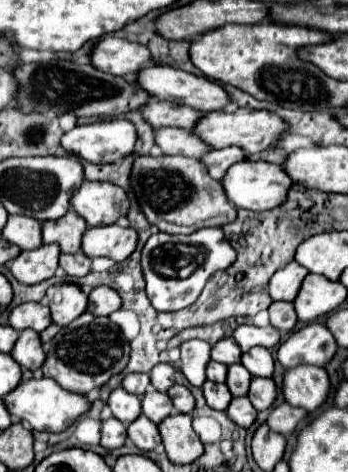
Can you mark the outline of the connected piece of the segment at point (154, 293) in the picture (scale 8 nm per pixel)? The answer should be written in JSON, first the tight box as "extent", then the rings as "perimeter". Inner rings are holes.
{"extent":[142,228,236,312],"perimeter":[[[202,228],[188,236],[172,236],[156,232],[142,248],[142,272],[146,278],[146,292],[158,312],[176,312],[196,302],[206,282],[218,268],[230,268],[236,252],[220,228]]]}

